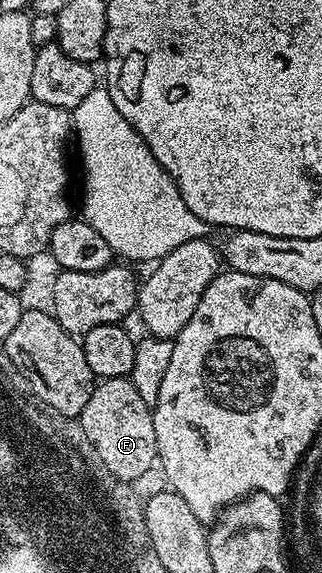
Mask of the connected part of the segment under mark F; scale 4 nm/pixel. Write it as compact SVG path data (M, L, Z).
M129 378L101 380L90 393L83 413L90 439L97 444L102 459L114 474L133 476L145 471L156 441L154 413L148 405L144 405L140 393L136 393L136 385L132 385Z

